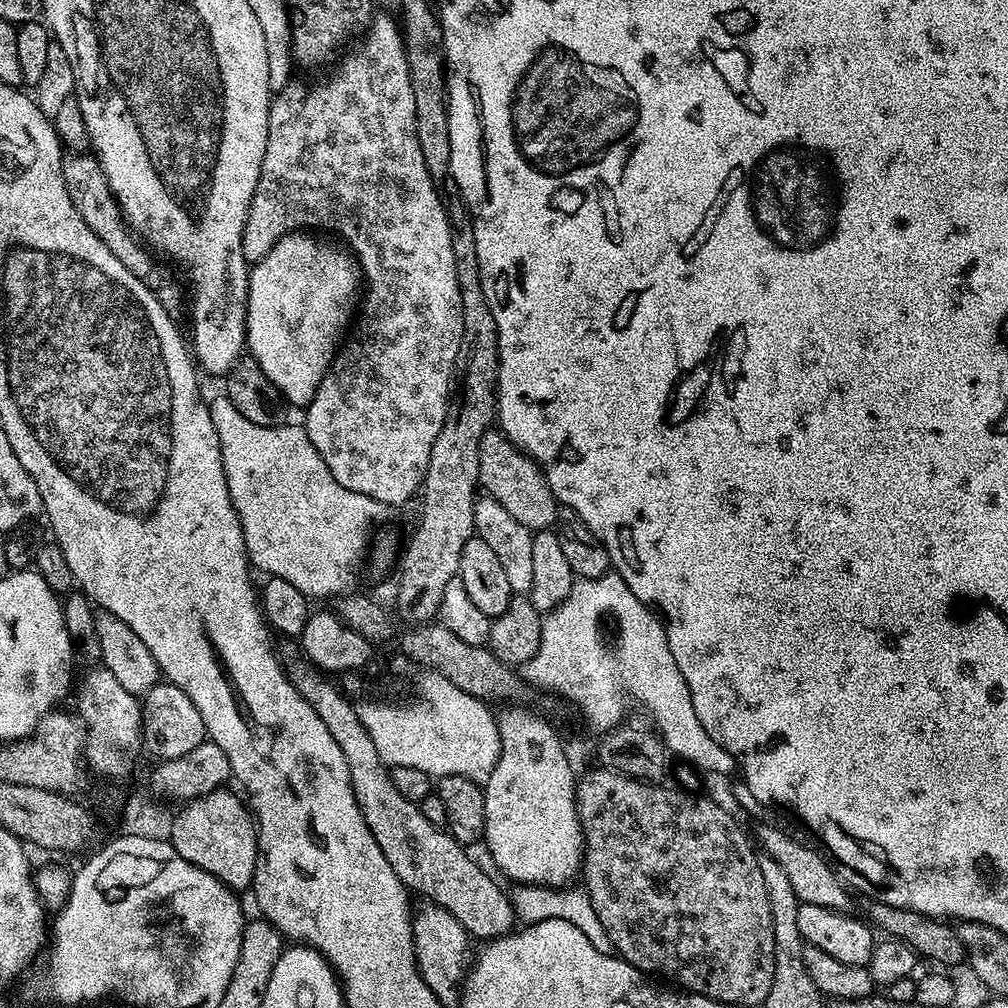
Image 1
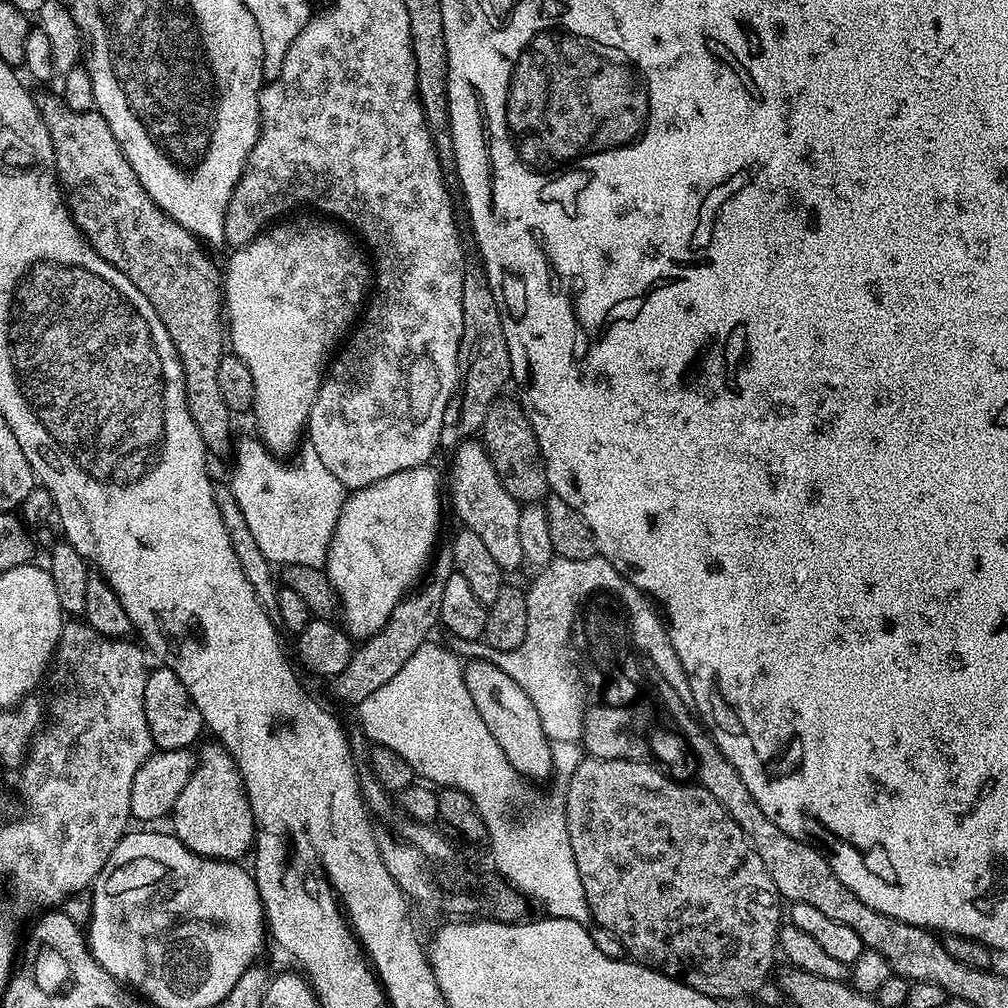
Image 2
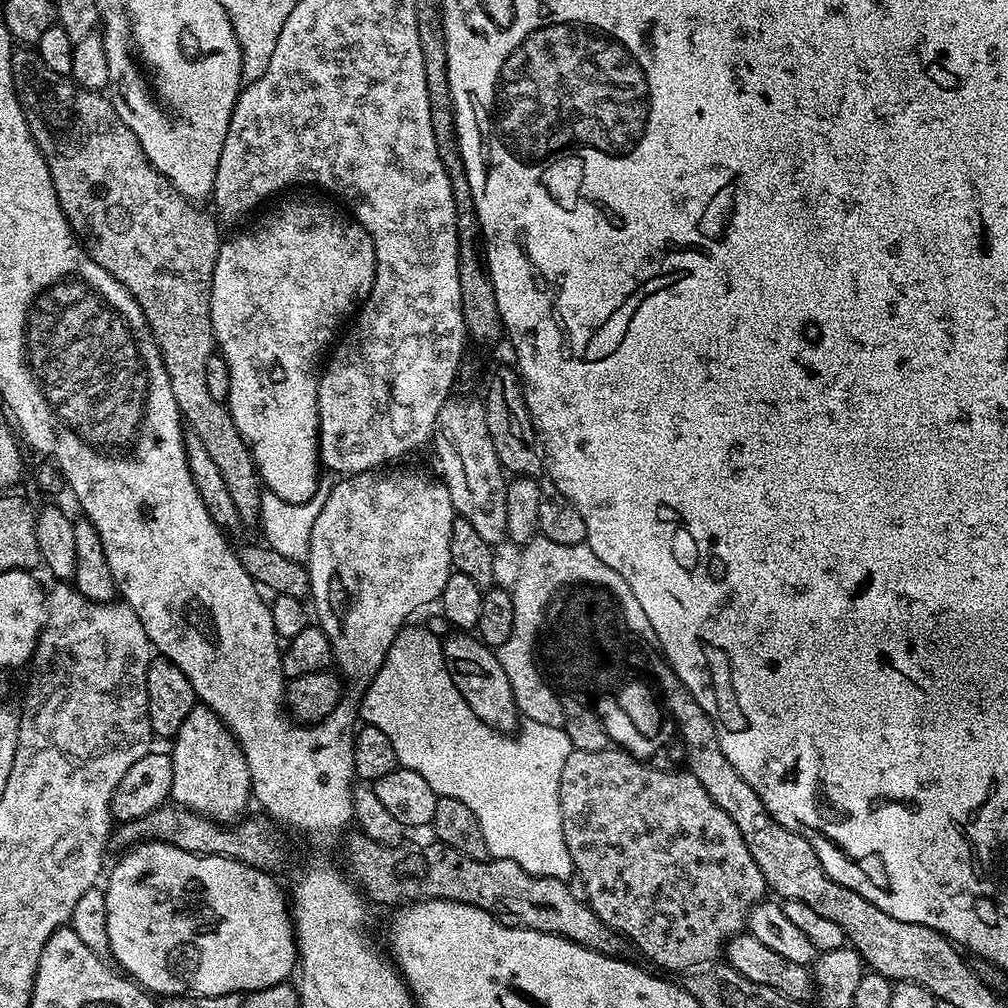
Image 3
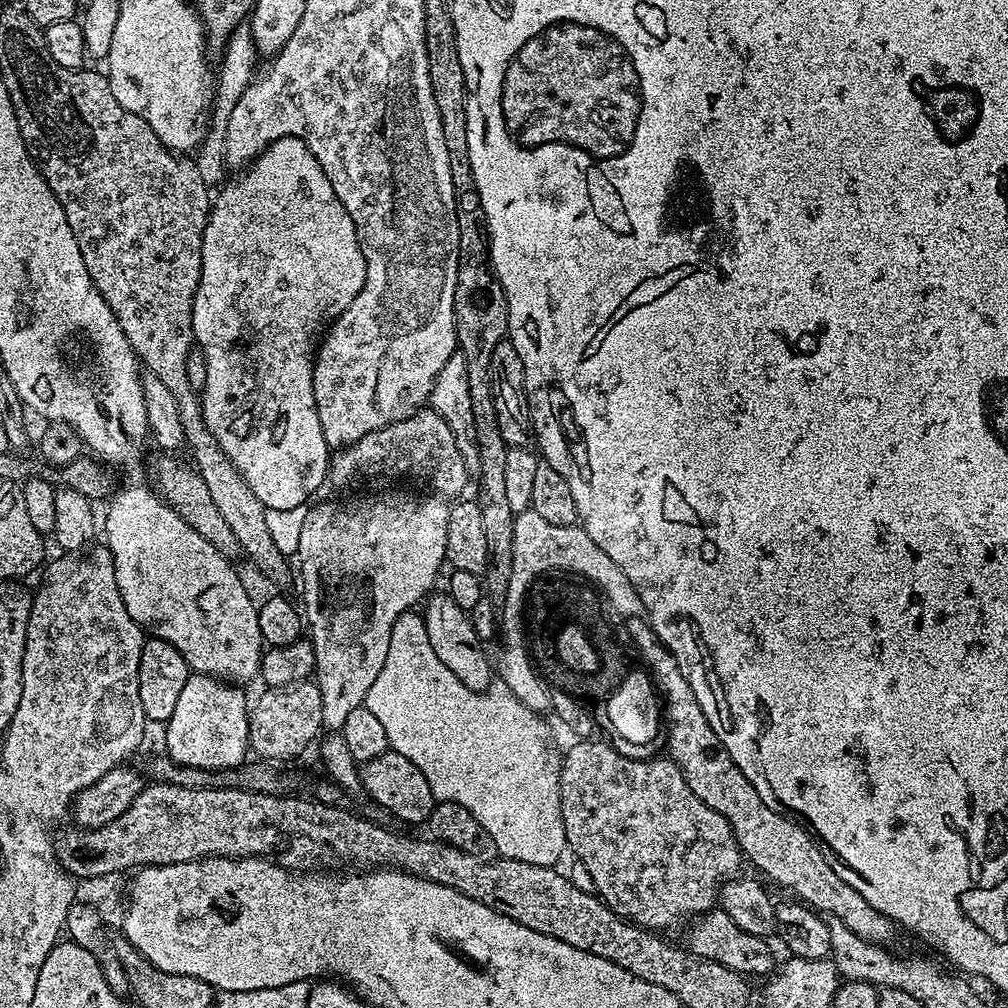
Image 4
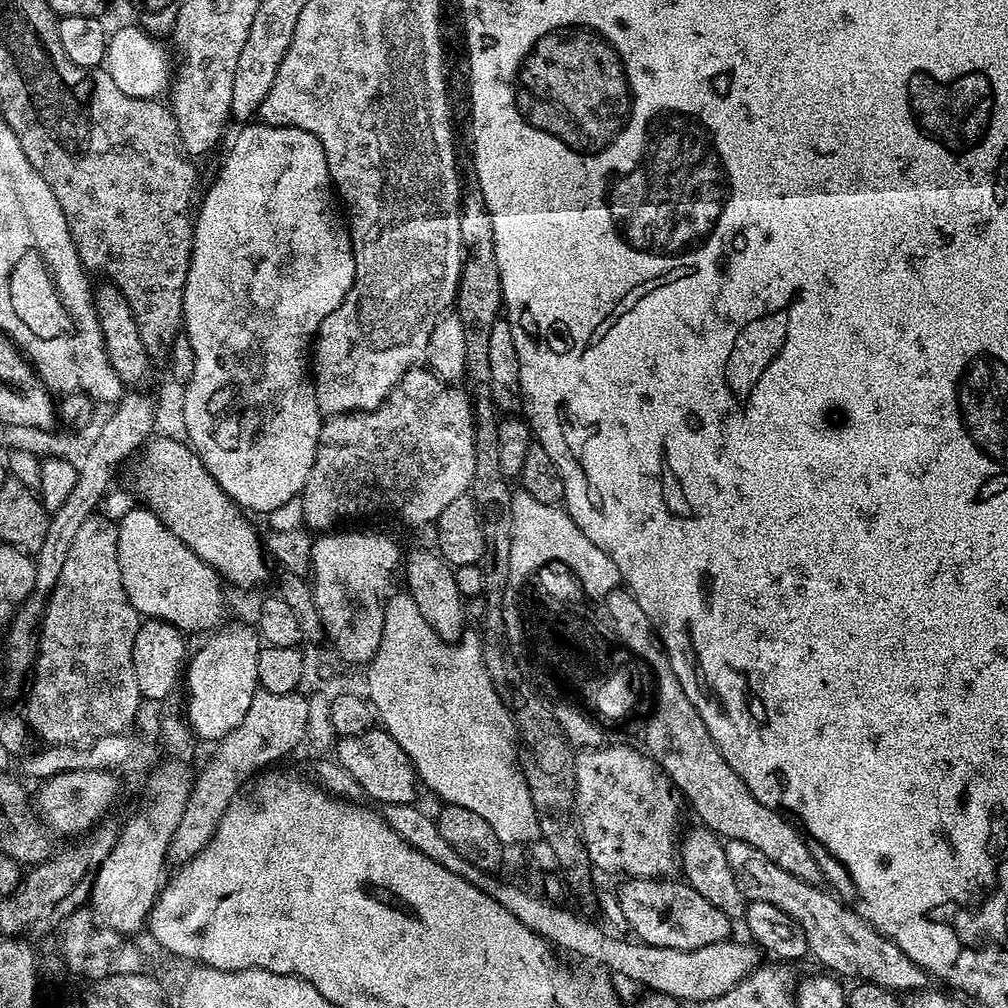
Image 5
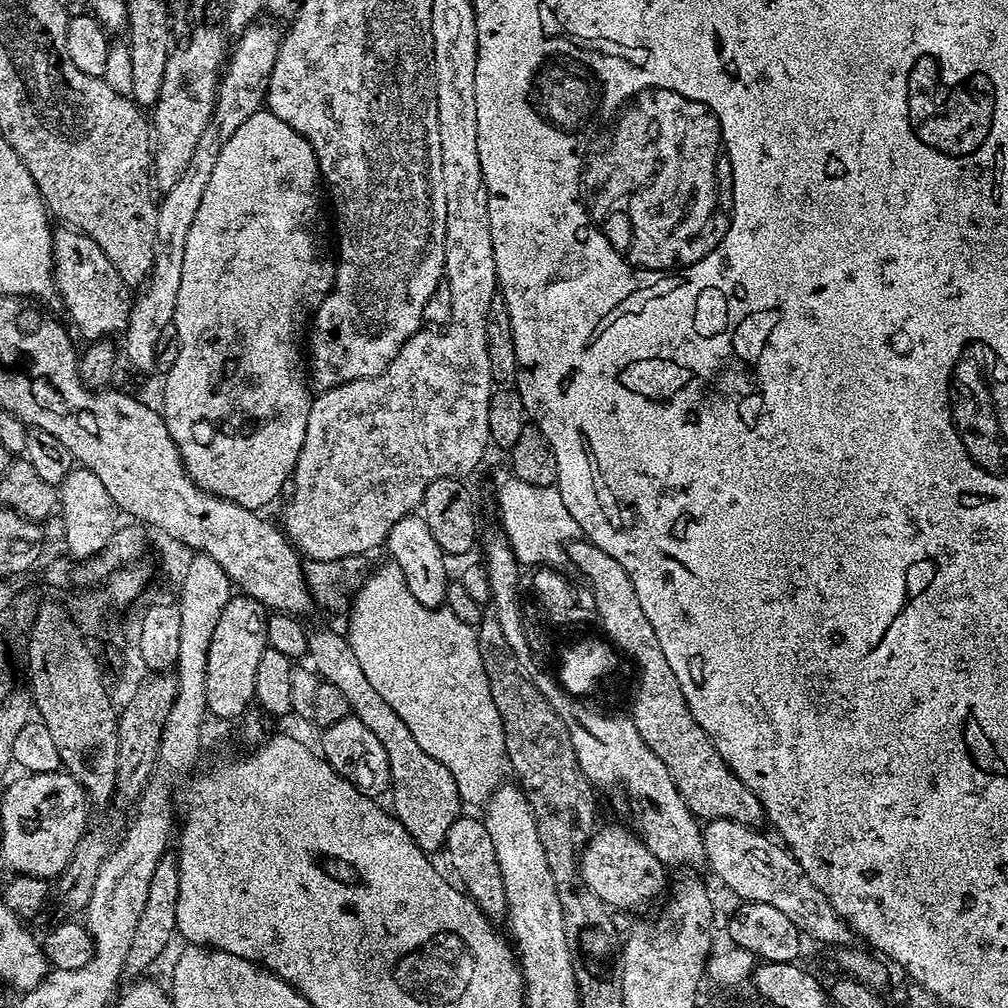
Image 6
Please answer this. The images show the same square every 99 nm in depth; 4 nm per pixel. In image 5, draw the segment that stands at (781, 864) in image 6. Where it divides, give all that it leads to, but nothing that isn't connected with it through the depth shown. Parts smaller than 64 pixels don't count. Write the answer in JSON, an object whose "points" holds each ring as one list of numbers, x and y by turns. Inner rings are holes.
{"points":[[729,840,724,844,724,853,747,895,752,900,770,902,794,918,806,934,809,953,813,957,816,955,817,962,825,964,829,973,840,978,849,976,852,982,877,984,897,994,929,987,928,973,908,958,895,942,867,924,839,895,827,896,823,887,808,884,802,878,782,870,782,866,770,862,762,850,754,850,754,846,746,842]]}

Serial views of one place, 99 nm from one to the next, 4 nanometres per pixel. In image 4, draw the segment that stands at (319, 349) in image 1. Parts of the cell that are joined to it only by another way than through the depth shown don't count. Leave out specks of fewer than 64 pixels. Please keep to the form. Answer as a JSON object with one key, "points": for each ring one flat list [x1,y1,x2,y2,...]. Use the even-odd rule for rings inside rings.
{"points":[[293,136,278,138,237,176,240,176,237,180,229,179,219,189,220,197,217,200,215,197,211,201,202,238,202,270,192,311,194,344,205,356,206,378,202,381,202,391,199,393,200,405,206,418,206,426,210,426,210,434,214,434,226,458,230,458,230,462,234,462,234,466,244,475,246,482,250,482,254,494,262,498,268,509,294,510,304,508,313,499,311,496,323,486,324,479,327,478,328,472,330,473,330,449,322,434,322,422,318,422,318,410,314,402,314,357,318,337,340,317,342,310,346,310,350,302,354,302,354,298,358,298,358,290,362,290,366,282,366,258,358,242,354,218,350,218,338,194,334,194,334,186,330,178,326,178,326,170,318,166,318,158,314,158,306,142]]}

